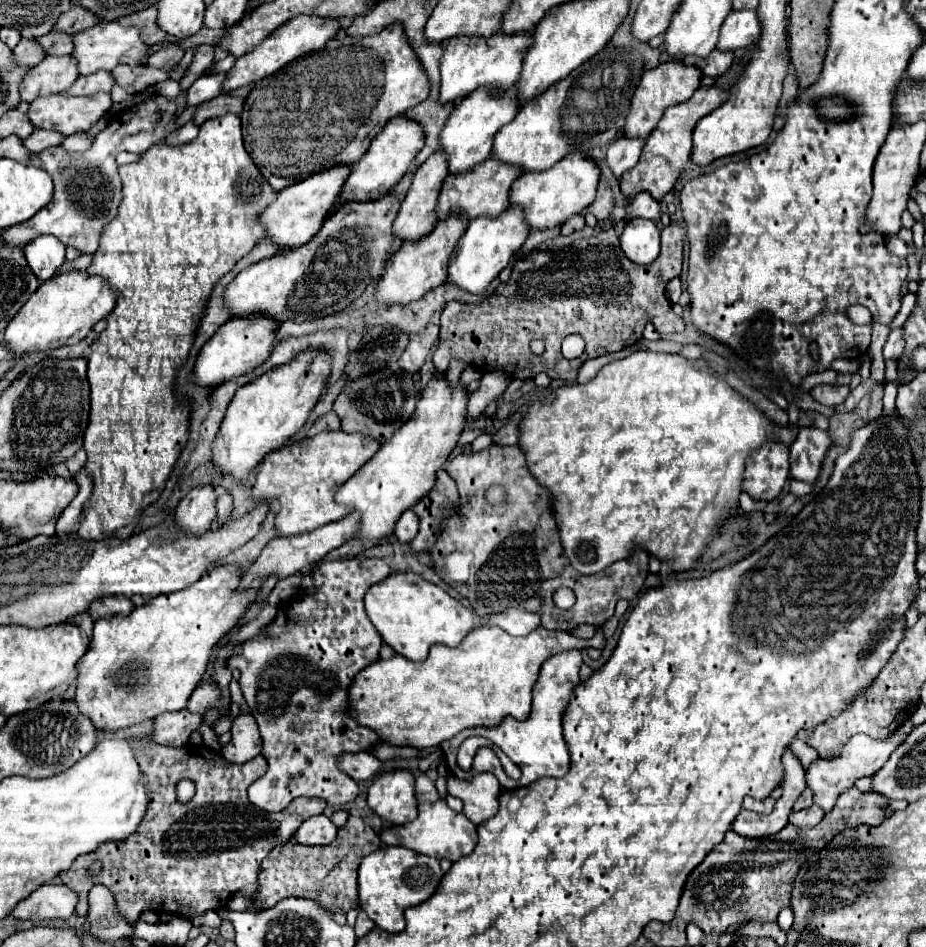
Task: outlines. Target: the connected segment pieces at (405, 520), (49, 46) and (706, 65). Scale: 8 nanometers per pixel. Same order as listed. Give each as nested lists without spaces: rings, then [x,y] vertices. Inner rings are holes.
[[[407,510],[407,512],[403,512],[403,516],[399,518],[399,522],[395,526],[395,536],[401,542],[411,542],[417,534],[417,528],[419,528],[419,518],[415,516],[413,510]]]
[[[53,30],[39,38],[39,44],[47,50],[47,54],[71,54],[73,52],[73,36]]]
[[[713,50],[707,58],[683,58],[685,66],[697,66],[703,76],[719,78],[723,72],[729,70],[733,62],[733,54],[719,54],[719,50]]]

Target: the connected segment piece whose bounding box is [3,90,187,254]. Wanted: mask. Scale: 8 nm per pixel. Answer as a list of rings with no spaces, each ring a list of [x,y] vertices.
[[[181,90],[179,96],[169,100],[167,96],[153,94],[147,102],[139,104],[135,110],[123,110],[117,114],[105,130],[101,130],[85,152],[65,152],[61,146],[47,148],[39,154],[43,160],[43,168],[53,176],[55,182],[55,198],[51,206],[45,206],[35,214],[35,218],[9,226],[3,232],[7,242],[27,244],[41,234],[53,234],[65,246],[75,246],[85,254],[93,254],[99,246],[99,230],[111,220],[111,214],[117,214],[117,204],[121,198],[121,182],[117,174],[115,156],[123,150],[141,154],[157,142],[163,142],[169,134],[177,132],[177,118],[187,108],[187,90]]]

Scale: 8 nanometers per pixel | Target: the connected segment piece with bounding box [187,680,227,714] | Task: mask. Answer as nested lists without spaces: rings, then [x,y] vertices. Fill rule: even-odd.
[[[207,680],[207,682],[203,682],[201,686],[195,688],[195,692],[189,698],[187,708],[191,708],[195,714],[205,714],[209,706],[215,706],[221,714],[227,714],[227,710],[219,702],[219,688],[211,686],[211,682]]]

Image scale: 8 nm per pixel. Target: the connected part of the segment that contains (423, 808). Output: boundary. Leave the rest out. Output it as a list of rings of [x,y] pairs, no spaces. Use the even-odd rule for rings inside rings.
[[[445,800],[423,802],[423,804],[419,804],[419,814],[413,822],[407,822],[403,826],[385,828],[381,832],[381,840],[387,846],[405,846],[405,848],[411,848],[415,852],[433,856],[437,860],[445,858],[449,862],[455,862],[461,856],[467,856],[473,852],[475,842],[477,842],[477,826],[465,814],[453,812],[445,804]]]

